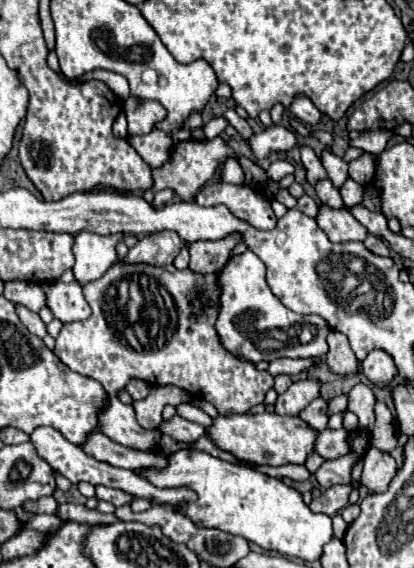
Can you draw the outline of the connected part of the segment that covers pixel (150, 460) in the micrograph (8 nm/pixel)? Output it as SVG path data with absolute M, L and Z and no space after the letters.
M90 432L86 436L84 444L78 444L88 456L96 460L104 460L106 464L118 466L118 468L128 468L128 470L138 470L138 468L164 468L166 466L166 452L140 452L134 448L126 448L122 444L116 444L102 432Z

